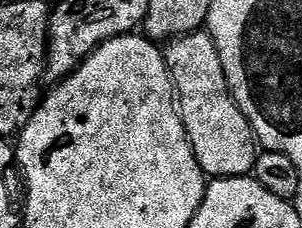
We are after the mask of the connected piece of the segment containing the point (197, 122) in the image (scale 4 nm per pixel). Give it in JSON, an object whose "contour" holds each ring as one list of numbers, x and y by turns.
{"contour":[[204,30,179,37,167,45,164,60,172,76,180,121,188,132,188,141,200,164,200,172,208,178,249,175,256,167,258,141,228,89,214,38]]}

